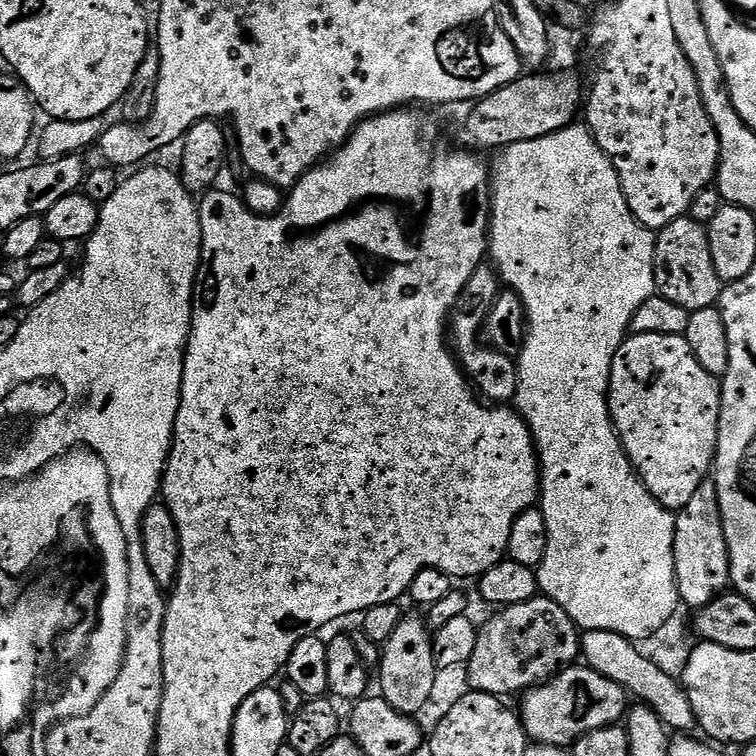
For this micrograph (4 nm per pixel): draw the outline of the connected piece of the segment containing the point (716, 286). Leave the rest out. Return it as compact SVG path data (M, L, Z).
M681 218L659 229L656 238L656 292L670 302L678 302L688 312L711 308L719 301L722 282L714 270L714 258L710 258L708 229L691 218Z

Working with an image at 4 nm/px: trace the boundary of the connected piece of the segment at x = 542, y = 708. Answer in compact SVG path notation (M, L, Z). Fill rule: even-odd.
M569 666L551 680L523 693L518 715L529 741L546 747L567 749L594 730L619 725L630 707L629 693L587 666Z

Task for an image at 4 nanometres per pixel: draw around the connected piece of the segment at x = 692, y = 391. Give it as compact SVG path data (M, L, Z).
M637 332L629 335L614 354L608 387L608 409L616 433L628 455L629 462L639 474L653 498L663 506L679 510L690 502L694 490L709 479L716 459L718 426L720 425L720 390L722 384L694 358L690 342L684 336Z

